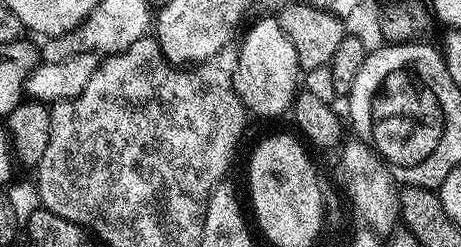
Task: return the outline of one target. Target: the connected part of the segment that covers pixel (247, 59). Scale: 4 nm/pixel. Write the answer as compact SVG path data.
M275 18L260 20L244 38L240 46L240 57L234 60L232 89L253 117L280 116L291 109L302 88L302 69L298 62L298 53L290 38L282 34Z

